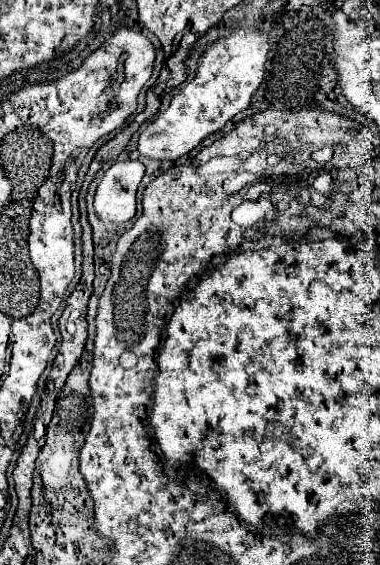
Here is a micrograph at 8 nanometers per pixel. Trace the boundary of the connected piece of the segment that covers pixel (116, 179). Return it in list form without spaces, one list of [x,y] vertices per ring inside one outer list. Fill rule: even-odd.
[[[117,161],[113,163],[97,191],[95,191],[95,211],[99,219],[109,223],[125,223],[135,217],[135,193],[145,175],[145,165],[141,161]]]

